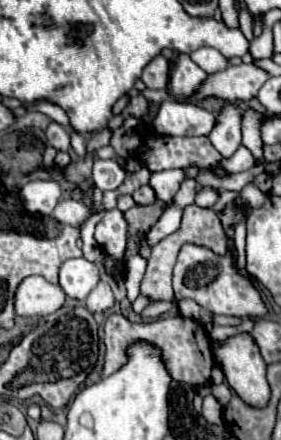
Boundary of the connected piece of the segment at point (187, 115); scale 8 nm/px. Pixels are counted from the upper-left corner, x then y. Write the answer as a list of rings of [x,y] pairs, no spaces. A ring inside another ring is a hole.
[[[168,98],[160,104],[154,118],[154,130],[168,136],[208,136],[214,124],[214,114],[204,108]]]

